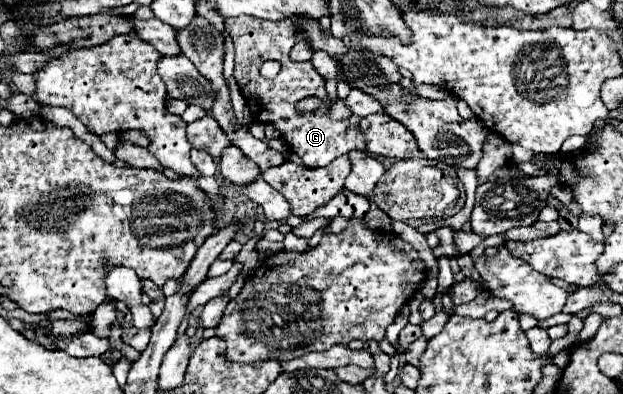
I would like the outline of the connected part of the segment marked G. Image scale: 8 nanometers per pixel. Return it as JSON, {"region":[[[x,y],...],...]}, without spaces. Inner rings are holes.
{"region":[[[238,16],[226,20],[226,28],[232,34],[234,48],[236,48],[236,68],[234,68],[234,78],[240,86],[240,92],[248,100],[250,110],[258,110],[258,122],[264,124],[274,124],[282,138],[286,138],[286,144],[294,154],[298,154],[306,166],[318,168],[330,164],[336,156],[348,154],[352,150],[362,150],[366,152],[366,142],[360,126],[350,126],[348,120],[332,120],[328,116],[328,110],[332,106],[332,100],[326,94],[324,88],[324,78],[316,72],[312,62],[292,62],[288,58],[294,42],[296,42],[296,30],[292,20],[282,20],[282,22],[270,22],[270,20],[260,20],[252,16]],[[266,60],[278,60],[282,64],[280,74],[274,80],[266,80],[260,76],[260,66]],[[308,96],[320,98],[322,106],[314,112],[300,112],[296,108],[298,100],[304,100]]]}

